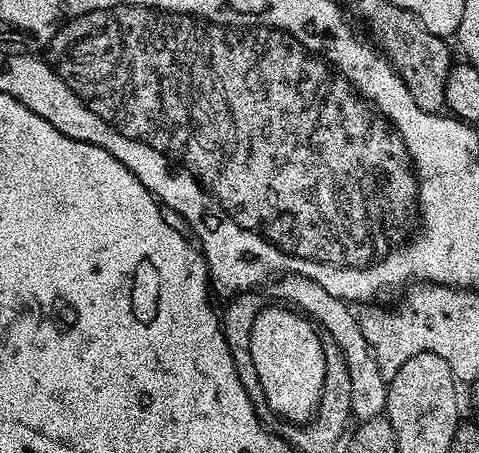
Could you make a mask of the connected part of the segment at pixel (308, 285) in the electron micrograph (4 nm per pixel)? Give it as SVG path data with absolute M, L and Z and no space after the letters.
M286 274L277 277L275 282L277 296L285 298L285 300L280 300L303 311L328 338L332 337L331 341L340 350L340 357L344 359L346 368L350 372L352 418L363 420L381 417L385 413L387 404L388 382L382 376L372 349L366 344L366 336L362 336L359 317L355 313L352 315L353 307L338 296L330 296L330 292L326 292L326 288L322 288L322 284L301 274Z

